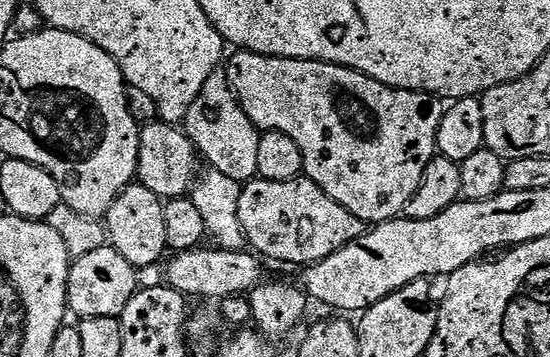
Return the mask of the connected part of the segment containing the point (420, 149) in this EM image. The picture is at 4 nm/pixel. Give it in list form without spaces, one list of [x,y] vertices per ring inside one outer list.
[[[240,50],[233,54],[225,60],[224,70],[238,104],[259,132],[279,131],[300,145],[305,178],[324,189],[332,201],[344,205],[363,225],[386,223],[402,215],[412,193],[420,189],[420,177],[424,177],[424,169],[428,169],[428,161],[434,159],[438,149],[438,130],[444,114],[444,103],[439,96],[389,87],[335,63],[268,57]]]

